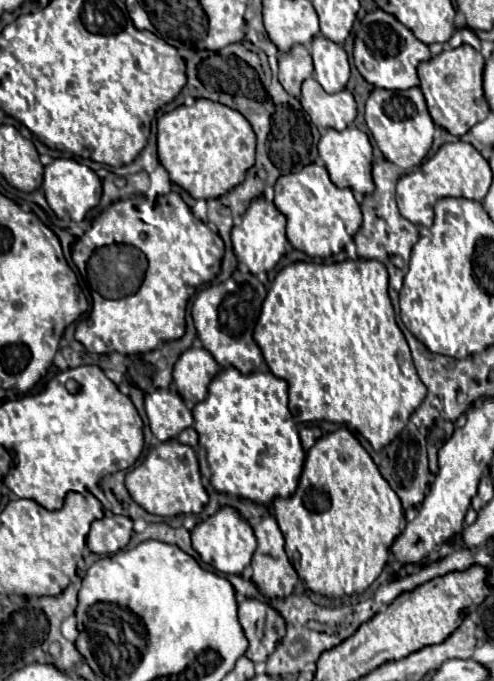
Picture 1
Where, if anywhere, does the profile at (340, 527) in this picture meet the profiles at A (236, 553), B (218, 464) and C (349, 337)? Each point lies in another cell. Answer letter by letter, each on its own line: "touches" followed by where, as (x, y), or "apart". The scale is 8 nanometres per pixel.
A: apart
B: touches (297, 484)
C: touches (349, 429)

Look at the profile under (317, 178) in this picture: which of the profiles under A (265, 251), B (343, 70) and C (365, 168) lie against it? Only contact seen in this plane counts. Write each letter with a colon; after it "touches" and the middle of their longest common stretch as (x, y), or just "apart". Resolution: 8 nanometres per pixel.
A: touches (285, 221)
B: apart
C: touches (333, 182)

